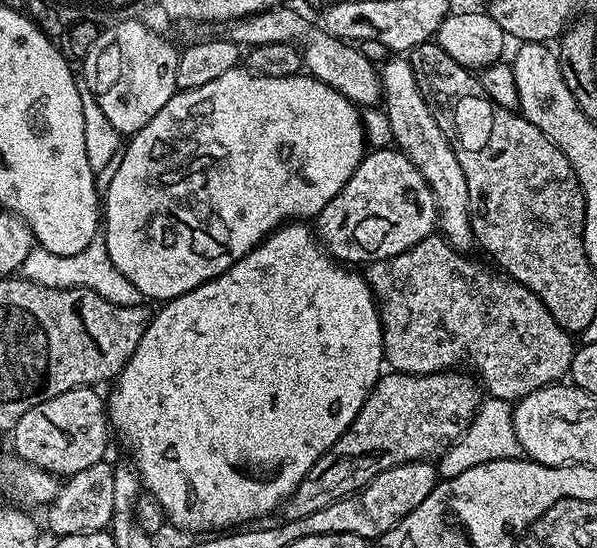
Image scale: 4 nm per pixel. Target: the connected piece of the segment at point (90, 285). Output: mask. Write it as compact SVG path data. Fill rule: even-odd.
M96 239L85 247L85 251L77 251L77 255L53 255L53 251L45 251L36 247L29 251L25 263L21 263L18 276L27 281L41 283L45 287L58 289L92 289L97 291L108 303L117 303L121 307L133 307L144 304L145 298L117 267L113 267L113 259L109 259L109 251L101 239Z

